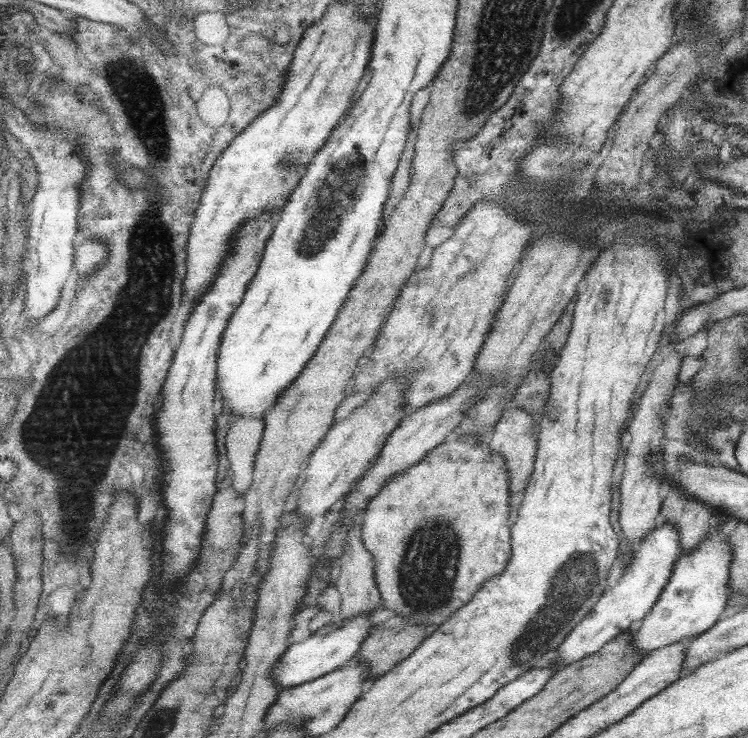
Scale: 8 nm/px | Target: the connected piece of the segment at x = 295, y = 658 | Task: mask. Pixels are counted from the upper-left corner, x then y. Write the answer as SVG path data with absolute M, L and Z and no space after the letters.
M364 614L349 621L343 620L337 625L328 624L317 629L308 639L291 644L286 653L282 654L281 661L274 668L274 679L283 687L294 687L335 672L335 669L355 660L374 626L371 625L371 614Z

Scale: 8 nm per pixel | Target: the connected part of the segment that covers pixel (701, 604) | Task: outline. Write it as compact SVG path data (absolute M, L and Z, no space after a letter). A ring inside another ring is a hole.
M712 521L712 528L691 552L683 554L669 575L667 584L661 589L650 611L630 628L632 644L644 657L652 650L679 640L688 640L704 630L727 611L725 602L730 597L728 566L731 564L731 549L727 537L717 533L720 523ZM711 535L717 536L713 541Z

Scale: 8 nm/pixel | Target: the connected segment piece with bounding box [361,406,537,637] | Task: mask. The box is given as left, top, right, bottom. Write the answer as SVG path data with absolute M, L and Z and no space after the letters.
M510 406L502 410L502 417L492 427L493 435L486 444L476 436L464 438L461 435L451 443L443 443L443 445L434 448L421 462L410 466L403 472L396 473L393 478L390 478L381 492L368 502L365 509L365 520L362 524L361 535L366 547L375 556L375 574L377 574L378 587L382 593L382 607L394 610L397 615L414 618L414 621L418 624L429 626L426 630L427 637L431 636L439 626L445 624L457 610L471 602L471 599L479 592L486 580L501 574L502 570L506 568L505 564L508 564L509 528L505 524L507 524L507 516L509 516L509 498L507 498L507 494L509 494L509 470L510 491L513 494L524 488L525 482L529 480L530 474L534 470L533 458L536 457L537 452L535 452L535 438L533 438L533 416L529 416L529 412L525 410Z

